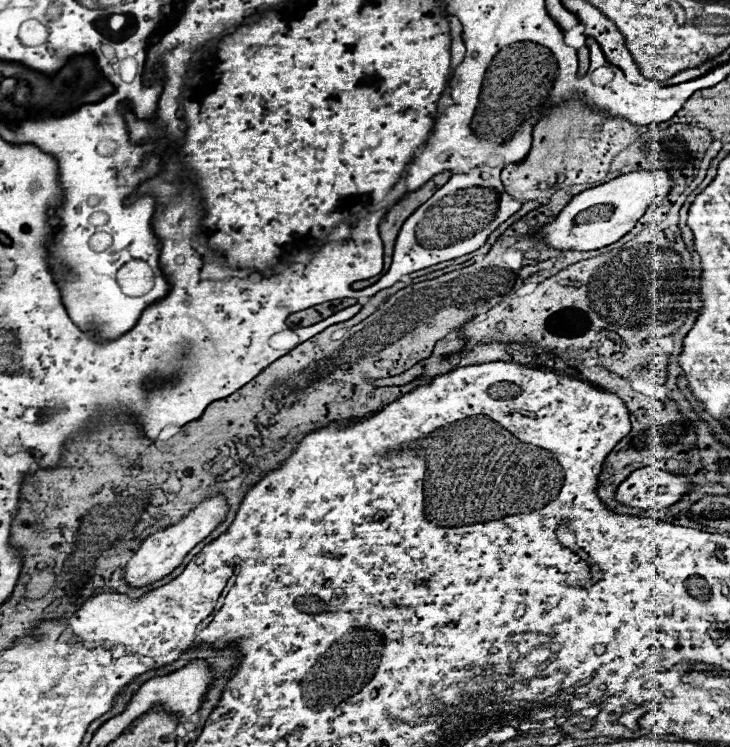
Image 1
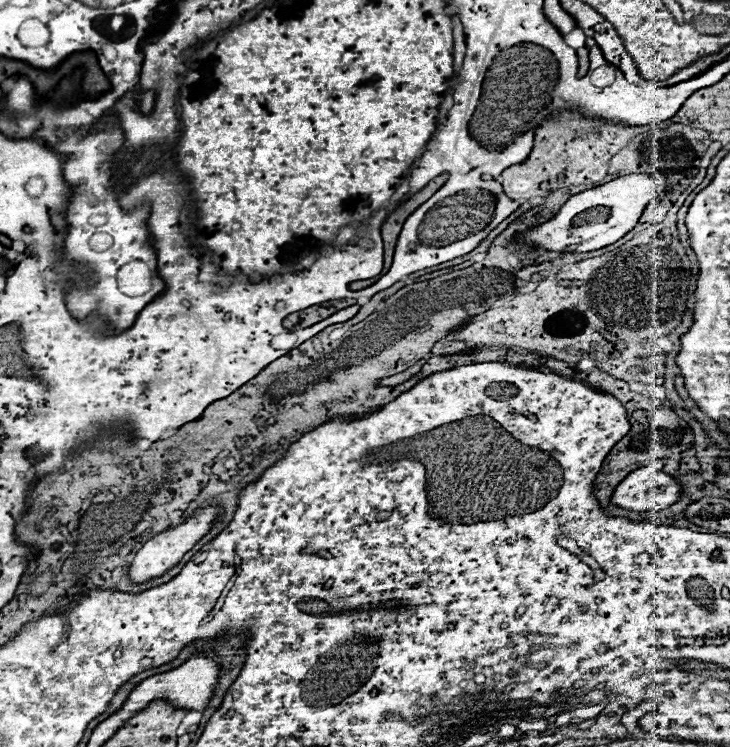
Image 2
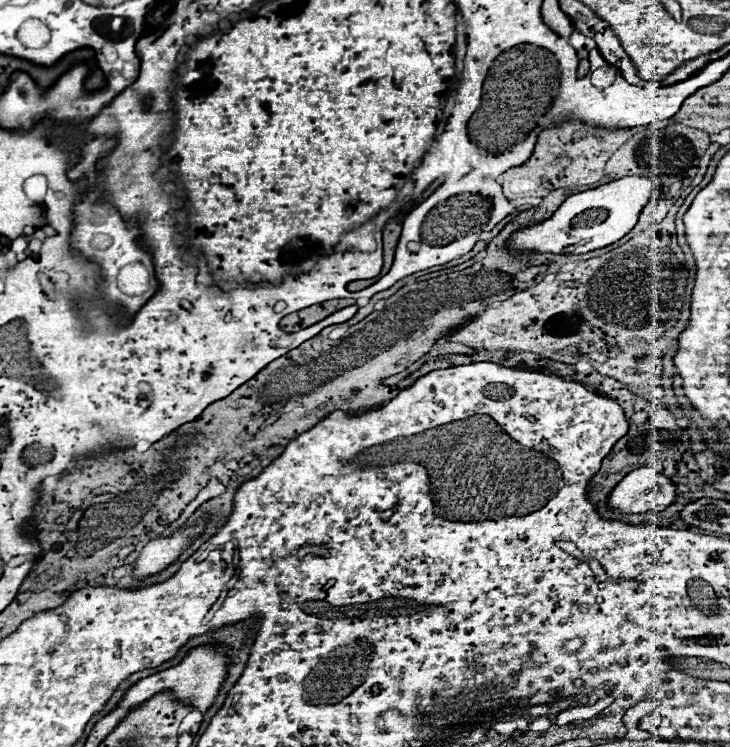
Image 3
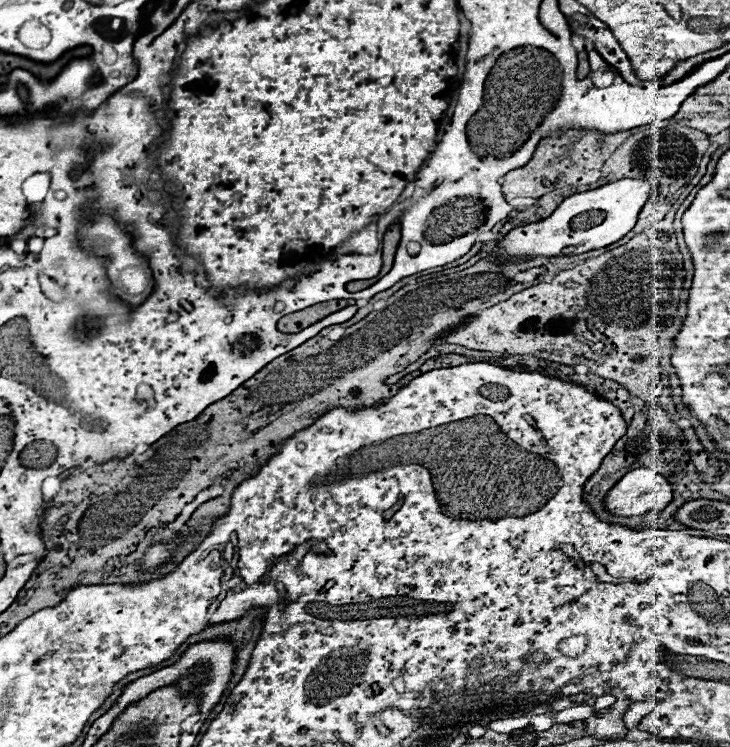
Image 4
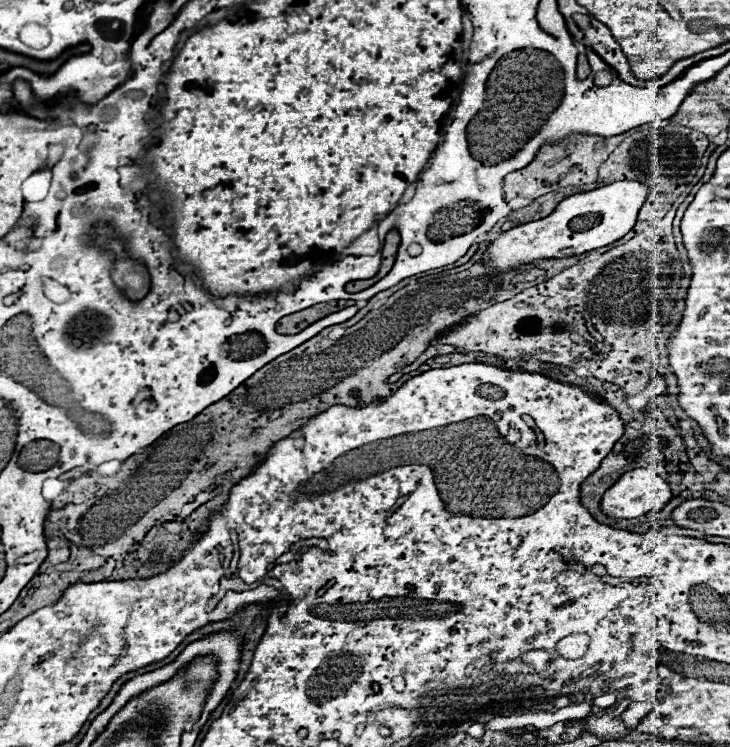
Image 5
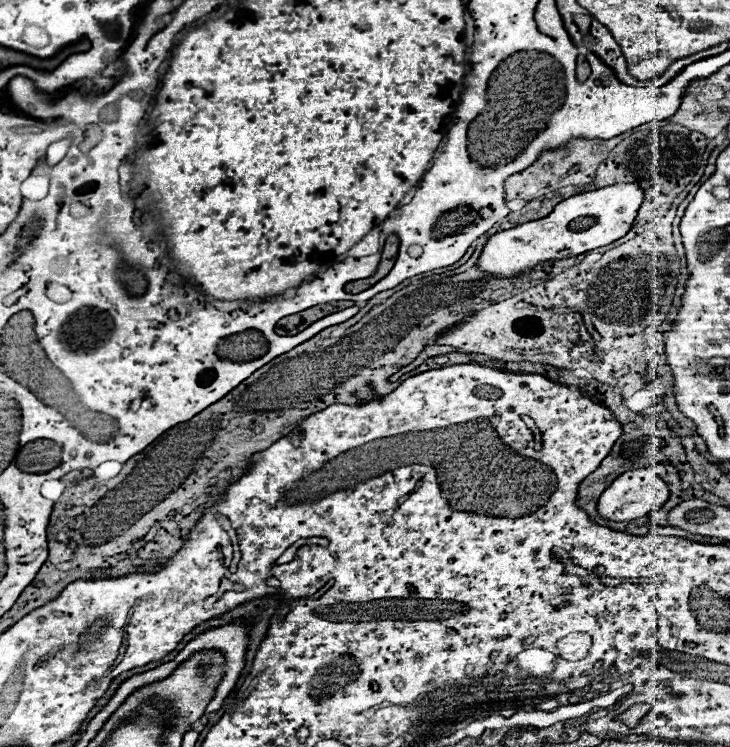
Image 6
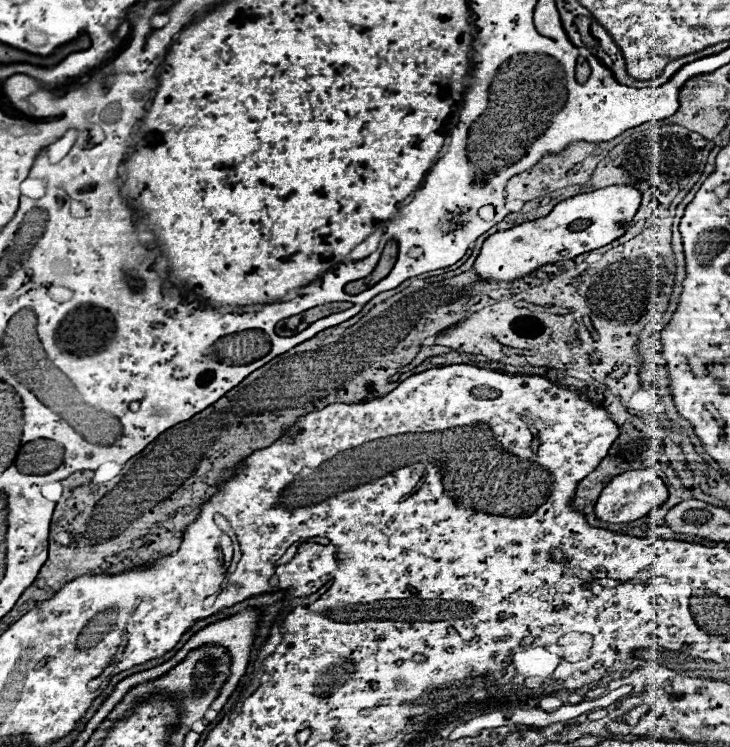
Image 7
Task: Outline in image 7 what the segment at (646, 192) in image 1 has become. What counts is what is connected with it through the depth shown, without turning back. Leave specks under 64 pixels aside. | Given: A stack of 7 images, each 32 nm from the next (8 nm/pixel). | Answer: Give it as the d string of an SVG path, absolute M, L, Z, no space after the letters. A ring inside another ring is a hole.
M606 186L594 192L576 194L556 204L554 210L538 220L524 222L510 230L500 230L482 244L480 256L476 258L474 270L480 274L480 280L496 280L510 282L534 272L542 264L552 264L558 260L572 260L578 254L602 248L614 240L618 240L626 232L626 224L634 218L638 206L642 202L642 194L636 186ZM578 220L586 220L588 226L574 230Z

